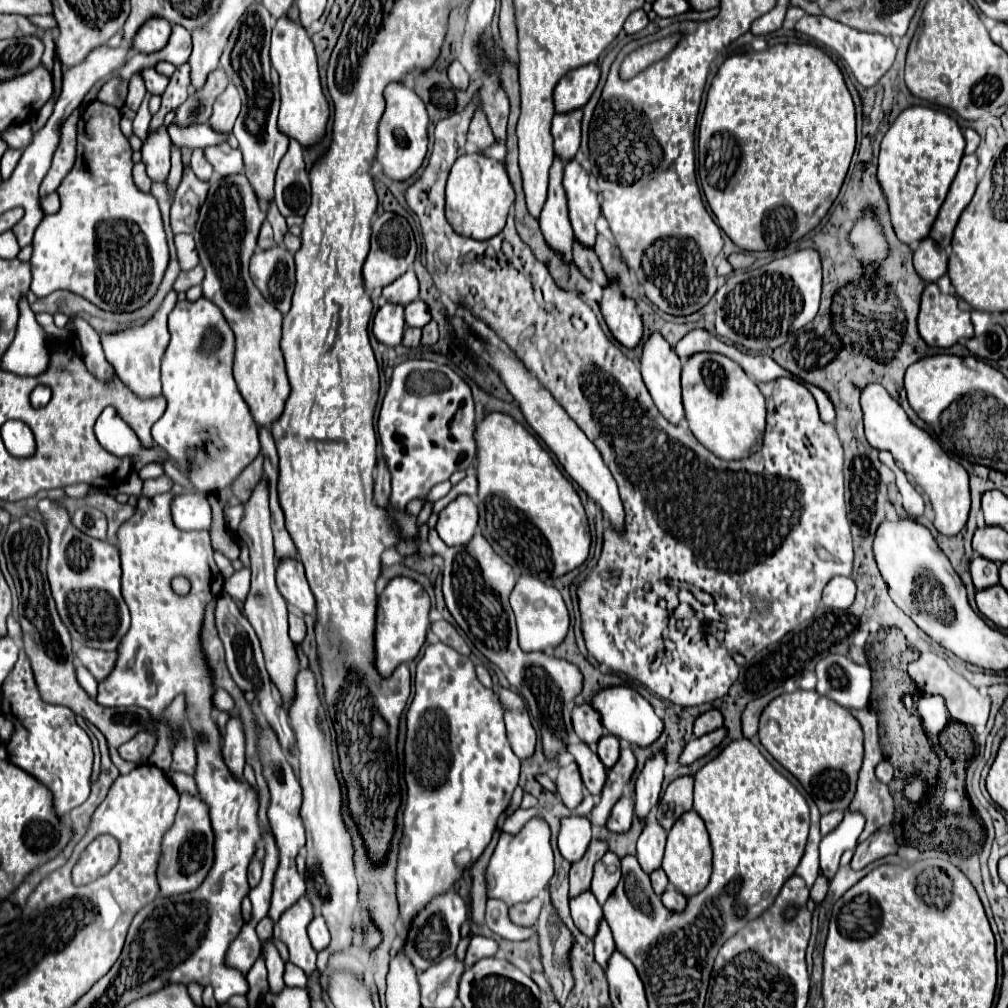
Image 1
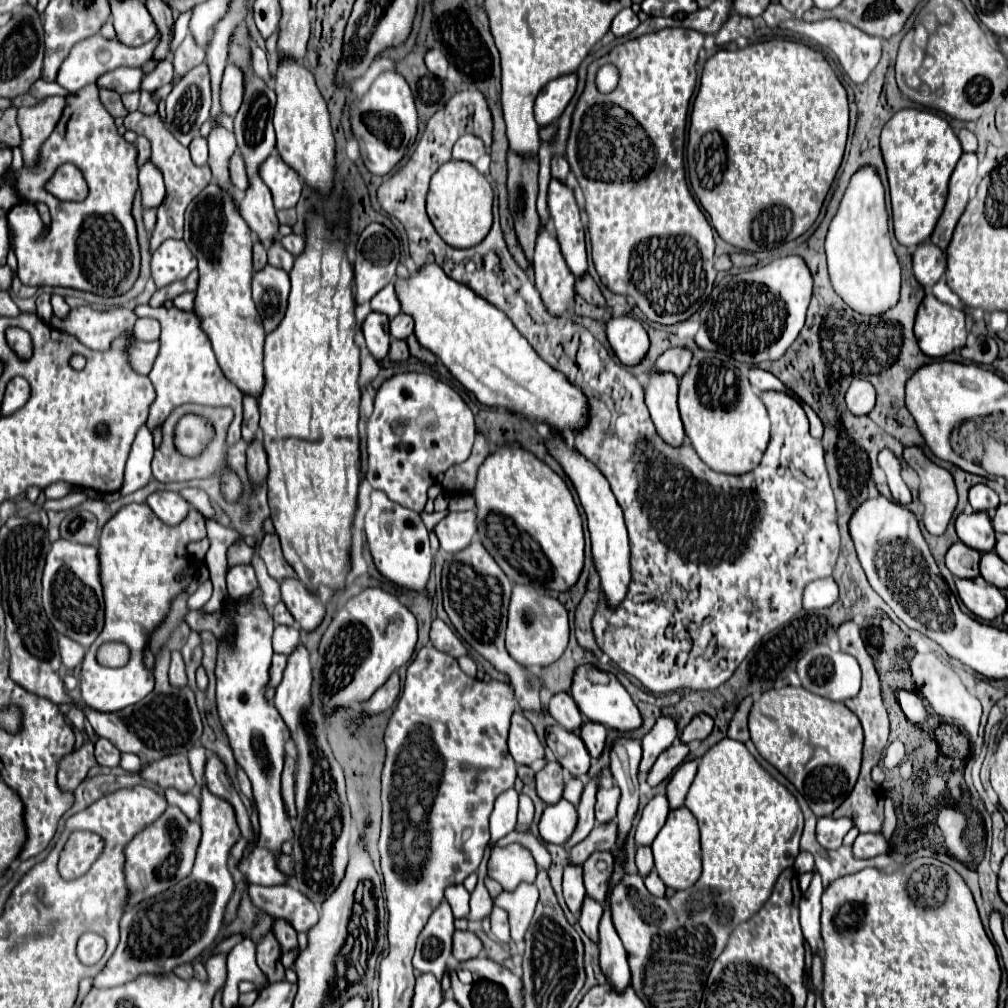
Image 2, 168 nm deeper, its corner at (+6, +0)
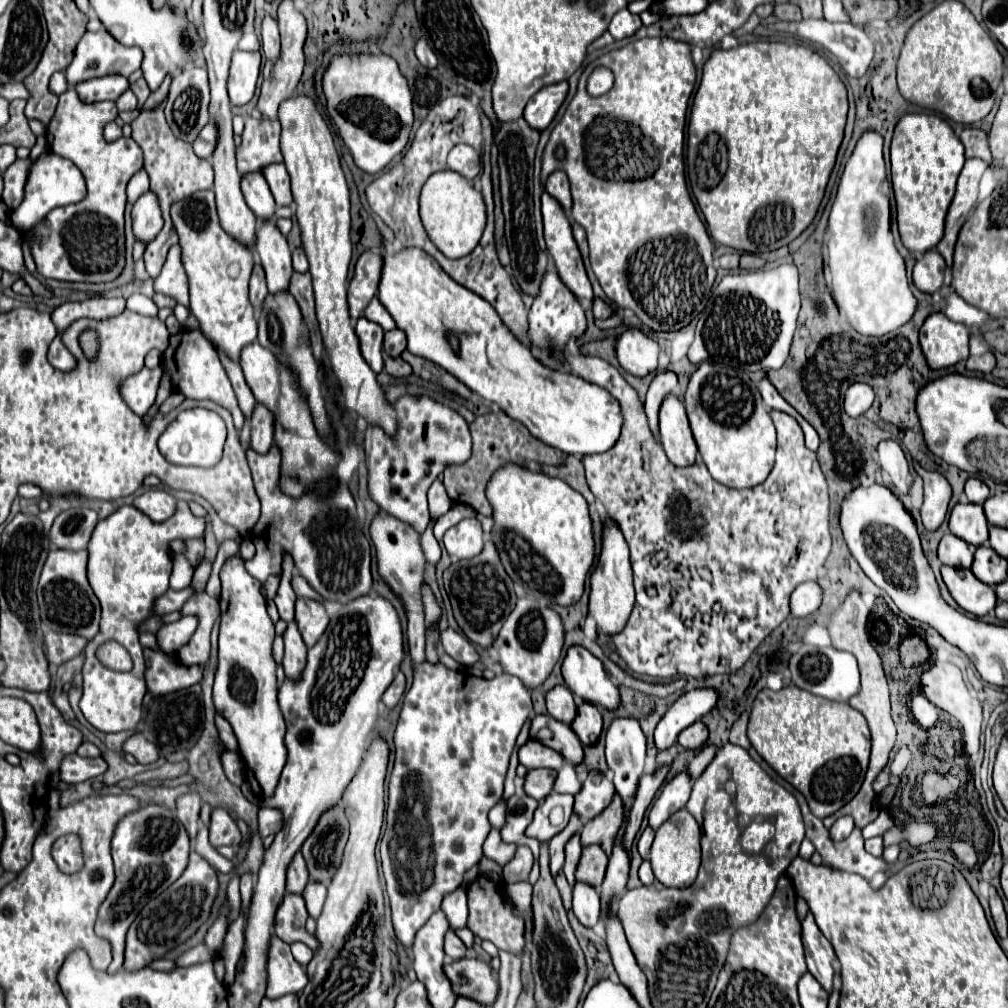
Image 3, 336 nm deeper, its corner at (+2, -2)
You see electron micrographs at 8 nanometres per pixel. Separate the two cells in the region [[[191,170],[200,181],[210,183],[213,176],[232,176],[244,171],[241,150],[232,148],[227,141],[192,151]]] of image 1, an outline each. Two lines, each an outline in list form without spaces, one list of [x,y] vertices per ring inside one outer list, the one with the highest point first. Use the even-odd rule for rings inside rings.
[[[227,141],[202,148],[205,159],[217,176],[232,176],[244,171],[241,150],[232,148]]]
[[[195,149],[192,151],[190,167],[200,181],[210,183],[210,180],[215,176],[214,168],[205,159],[203,149]]]

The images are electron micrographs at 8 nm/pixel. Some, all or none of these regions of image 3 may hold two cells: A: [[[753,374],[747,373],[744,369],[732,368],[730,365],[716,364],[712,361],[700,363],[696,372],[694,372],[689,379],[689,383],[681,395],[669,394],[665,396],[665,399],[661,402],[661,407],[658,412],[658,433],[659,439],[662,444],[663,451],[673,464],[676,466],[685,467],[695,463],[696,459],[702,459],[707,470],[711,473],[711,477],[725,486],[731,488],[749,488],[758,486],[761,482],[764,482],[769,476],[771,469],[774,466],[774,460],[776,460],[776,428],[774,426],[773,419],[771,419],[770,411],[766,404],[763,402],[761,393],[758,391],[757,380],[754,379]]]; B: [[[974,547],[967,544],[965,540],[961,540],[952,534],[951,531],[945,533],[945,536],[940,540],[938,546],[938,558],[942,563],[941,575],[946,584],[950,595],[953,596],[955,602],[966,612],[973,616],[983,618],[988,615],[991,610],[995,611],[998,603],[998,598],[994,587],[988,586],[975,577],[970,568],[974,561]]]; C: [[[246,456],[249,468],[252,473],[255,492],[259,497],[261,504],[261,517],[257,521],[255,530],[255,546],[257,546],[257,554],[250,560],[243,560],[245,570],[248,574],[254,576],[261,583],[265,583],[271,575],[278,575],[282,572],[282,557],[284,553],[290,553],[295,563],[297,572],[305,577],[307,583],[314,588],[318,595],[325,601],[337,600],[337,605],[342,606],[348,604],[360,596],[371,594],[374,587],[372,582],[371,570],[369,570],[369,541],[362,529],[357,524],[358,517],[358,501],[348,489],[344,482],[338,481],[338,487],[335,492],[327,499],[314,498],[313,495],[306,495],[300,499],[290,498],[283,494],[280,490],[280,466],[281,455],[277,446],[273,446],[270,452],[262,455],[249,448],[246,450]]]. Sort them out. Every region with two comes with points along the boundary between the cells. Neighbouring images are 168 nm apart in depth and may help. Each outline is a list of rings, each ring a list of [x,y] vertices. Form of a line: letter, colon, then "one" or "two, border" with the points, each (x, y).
A: two, border (682, 396), (685, 415), (699, 457)
B: two, border (942, 565), (963, 567), (969, 570)
C: one

